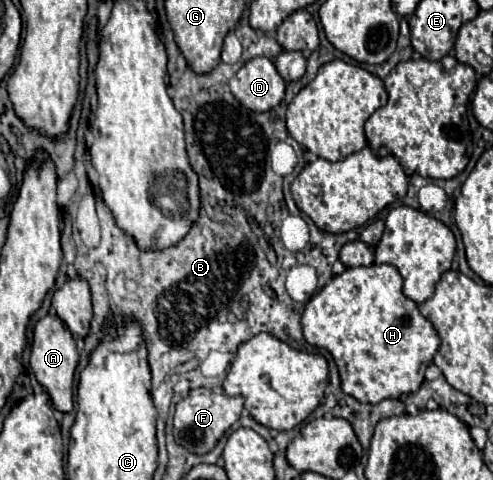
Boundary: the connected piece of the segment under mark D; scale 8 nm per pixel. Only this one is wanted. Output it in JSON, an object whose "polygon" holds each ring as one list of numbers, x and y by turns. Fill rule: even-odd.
{"polygon":[[267,57,247,61,231,79,233,97,249,111,263,113,277,107,285,97,285,81]]}

